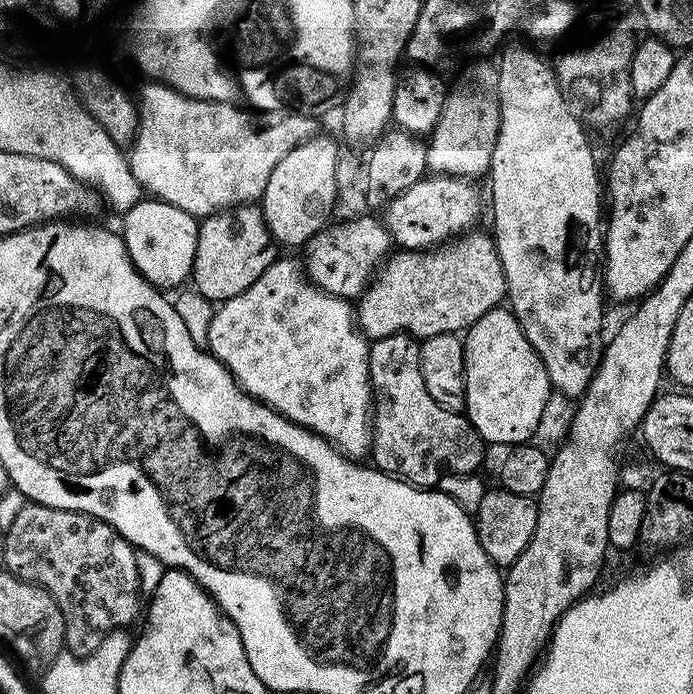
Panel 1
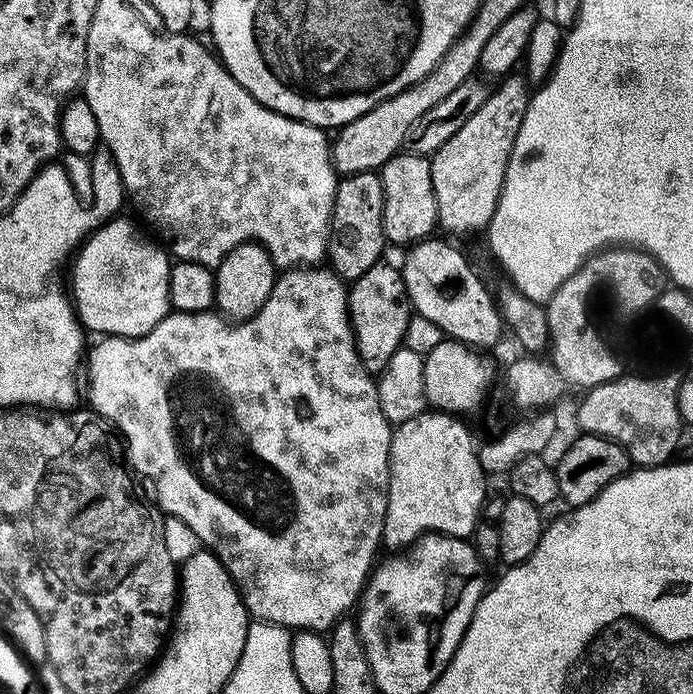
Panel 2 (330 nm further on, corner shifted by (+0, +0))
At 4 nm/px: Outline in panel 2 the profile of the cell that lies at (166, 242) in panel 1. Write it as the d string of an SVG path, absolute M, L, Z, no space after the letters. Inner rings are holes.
M120 216L93 232L80 246L70 268L70 292L77 316L87 331L104 336L142 337L168 316L172 308L169 298L172 260L153 240Z

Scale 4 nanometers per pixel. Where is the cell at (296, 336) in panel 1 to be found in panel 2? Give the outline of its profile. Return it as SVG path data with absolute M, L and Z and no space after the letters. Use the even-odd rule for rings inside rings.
M301 266L298 268L290 268L281 271L276 278L276 285L270 294L270 298L262 306L262 310L258 310L258 314L254 314L248 320L242 320L236 323L228 323L223 315L217 314L215 311L207 312L178 312L172 310L168 316L162 318L160 322L149 333L142 337L122 337L105 335L96 345L91 345L90 351L86 356L86 376L88 372L88 384L86 380L86 400L90 403L91 411L96 412L99 416L105 416L110 423L115 426L117 432L126 441L127 447L130 449L131 455L135 457L134 463L136 468L154 485L154 492L160 495L158 504L168 516L176 516L182 522L186 522L186 526L190 526L190 530L194 530L194 534L198 534L201 545L207 551L212 552L224 564L225 569L229 572L229 576L240 592L240 597L244 601L245 607L248 609L249 617L255 618L257 621L266 624L278 624L281 628L289 630L303 630L306 632L327 633L340 620L345 619L349 615L348 612L357 607L358 601L364 591L365 584L368 583L368 577L374 568L374 561L377 559L376 551L381 551L382 541L384 539L384 519L386 518L386 506L388 505L388 484L391 481L392 463L389 460L391 454L391 442L393 425L384 413L384 406L380 389L377 381L374 379L373 373L364 367L364 361L360 359L360 352L356 348L356 333L352 331L352 317L350 315L350 305L348 302L349 285L341 280L331 267L328 266Z

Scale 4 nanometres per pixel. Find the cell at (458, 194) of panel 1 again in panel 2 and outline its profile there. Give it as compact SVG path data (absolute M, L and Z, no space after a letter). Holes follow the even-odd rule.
M509 74L499 81L500 84L491 89L488 97L476 112L470 114L468 120L458 128L457 133L430 156L432 161L432 181L438 202L438 224L448 232L480 232L487 229L494 218L498 198L502 194L502 186L506 178L506 166L512 153L514 142L518 138L518 130L522 126L522 118L528 109L530 84L523 75Z

